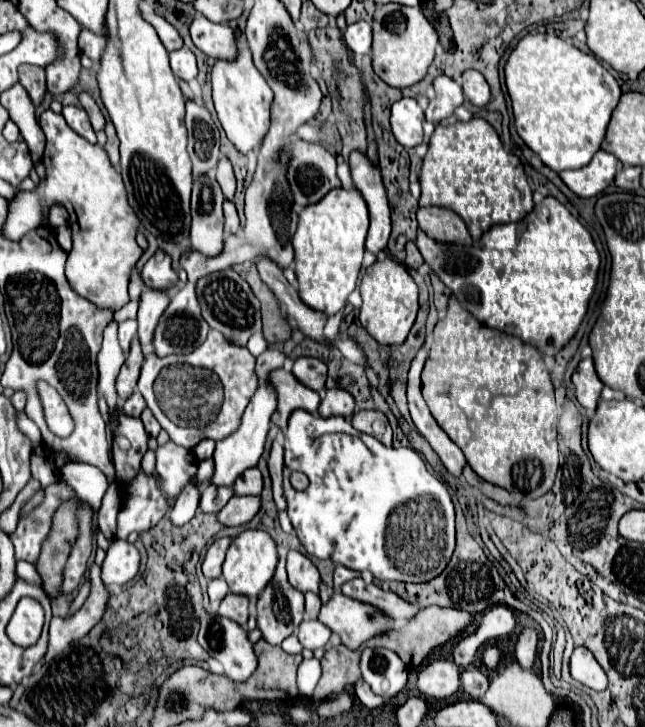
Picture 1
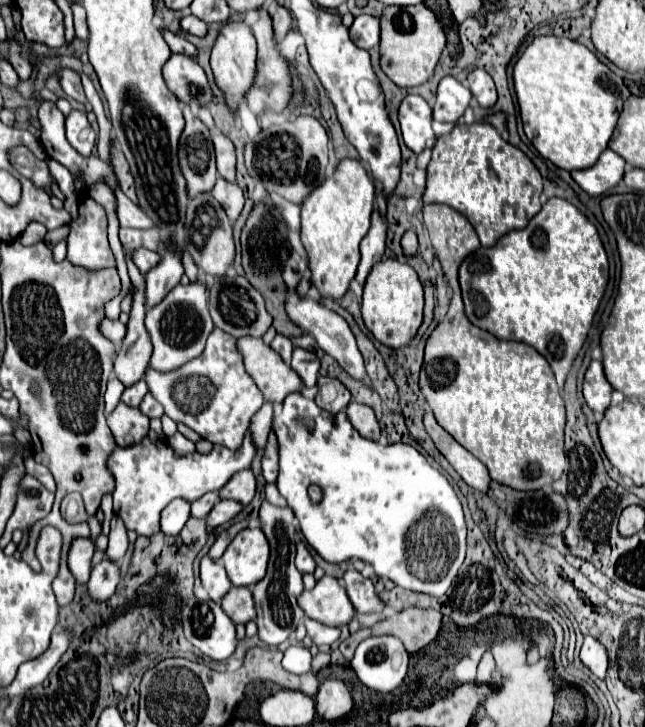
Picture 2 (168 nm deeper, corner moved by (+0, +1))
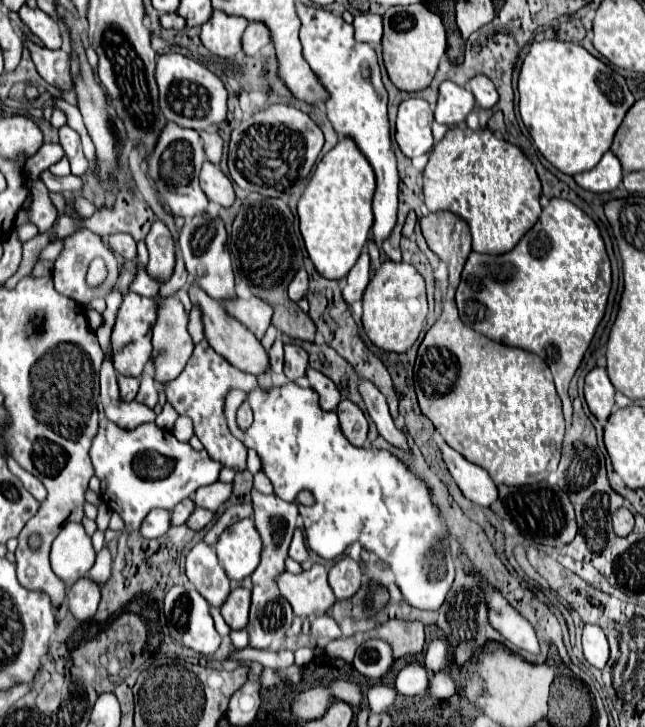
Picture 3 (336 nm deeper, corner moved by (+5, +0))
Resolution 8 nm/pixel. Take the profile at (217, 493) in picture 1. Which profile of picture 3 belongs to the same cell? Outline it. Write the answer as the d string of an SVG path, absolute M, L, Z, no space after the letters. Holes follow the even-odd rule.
M184 499L182 503L178 503L174 509L172 509L172 525L182 525L188 521L188 517L194 513L196 509L196 503L192 499Z

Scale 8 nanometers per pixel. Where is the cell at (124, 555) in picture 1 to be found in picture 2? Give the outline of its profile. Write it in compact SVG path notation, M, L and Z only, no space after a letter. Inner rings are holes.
M103 560L101 564L93 566L91 578L87 582L87 592L95 602L105 602L113 596L117 584L119 584L119 568L111 560Z

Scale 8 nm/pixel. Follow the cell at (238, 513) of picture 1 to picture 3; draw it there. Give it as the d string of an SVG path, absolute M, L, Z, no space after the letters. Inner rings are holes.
M198 507L194 513L192 513L192 517L188 519L188 527L192 527L194 531L200 531L200 529L204 529L208 523L212 523L214 521L214 511L210 511L210 509L204 509L204 507Z

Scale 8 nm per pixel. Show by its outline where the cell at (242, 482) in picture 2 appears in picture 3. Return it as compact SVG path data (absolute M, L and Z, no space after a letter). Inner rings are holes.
M212 483L208 487L200 487L200 491L196 491L194 495L194 501L198 507L206 507L206 509L212 509L212 511L218 511L232 495L234 487L232 483Z

